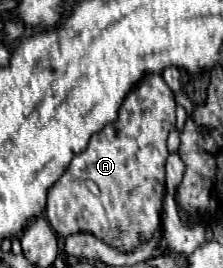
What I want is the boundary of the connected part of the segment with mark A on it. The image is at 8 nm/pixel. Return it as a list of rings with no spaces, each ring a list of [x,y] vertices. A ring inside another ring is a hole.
[[[146,74],[126,96],[118,110],[118,120],[106,124],[100,132],[90,138],[88,148],[74,156],[68,166],[68,174],[62,174],[48,190],[46,218],[58,236],[66,238],[76,232],[88,232],[100,238],[102,242],[114,246],[120,252],[132,252],[138,244],[150,240],[152,232],[160,228],[162,216],[162,198],[164,198],[164,164],[168,158],[166,138],[168,132],[176,128],[176,102],[174,92],[166,88],[166,82],[160,74]]]

